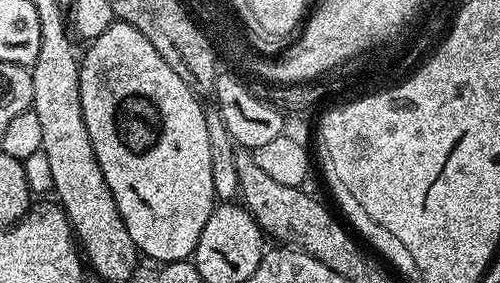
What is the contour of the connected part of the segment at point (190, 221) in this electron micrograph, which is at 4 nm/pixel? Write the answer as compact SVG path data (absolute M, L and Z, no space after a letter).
M114 19L113 24L107 26L107 30L103 30L103 34L99 34L99 38L95 38L86 48L89 49L83 52L79 60L79 94L83 106L83 122L87 122L87 134L91 134L91 146L97 155L99 170L103 170L103 178L107 178L107 186L111 186L115 206L119 214L123 214L123 222L127 222L127 234L131 234L142 257L150 256L161 264L190 259L197 248L199 234L203 234L203 226L207 226L207 218L211 218L215 207L211 178L211 138L207 136L207 120L202 101L197 101L200 100L198 93L189 88L187 82L183 82L183 78L179 78L179 74L175 74L175 70L171 70L171 66L163 62L163 58L159 58L159 50L155 50L155 46L151 46L151 42L147 42L147 38L143 38L143 34L139 34L139 30L135 30L135 26L125 20Z

